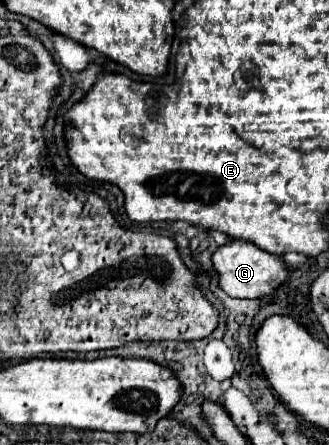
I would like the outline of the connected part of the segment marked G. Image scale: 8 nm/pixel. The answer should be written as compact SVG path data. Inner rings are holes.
M233 239L225 245L221 245L213 255L211 255L213 269L217 271L219 277L219 287L229 295L229 297L239 297L239 299L257 299L263 295L269 295L277 289L279 283L287 279L287 267L281 257L271 255L257 245L249 241L239 241Z

